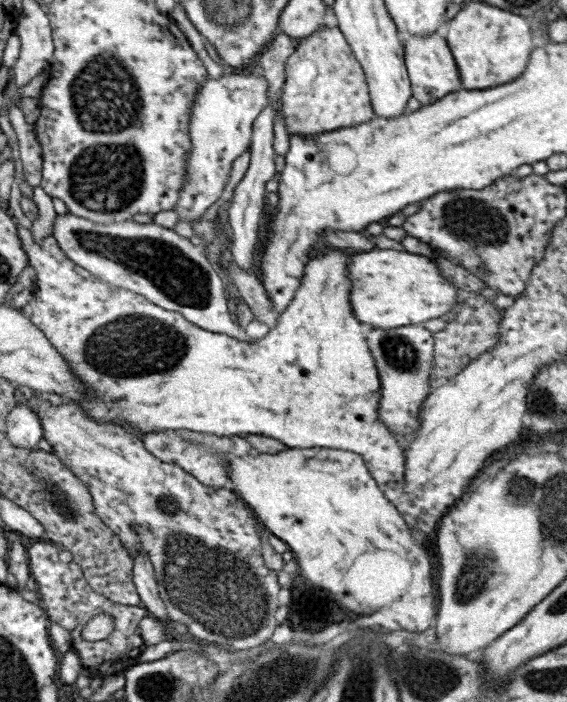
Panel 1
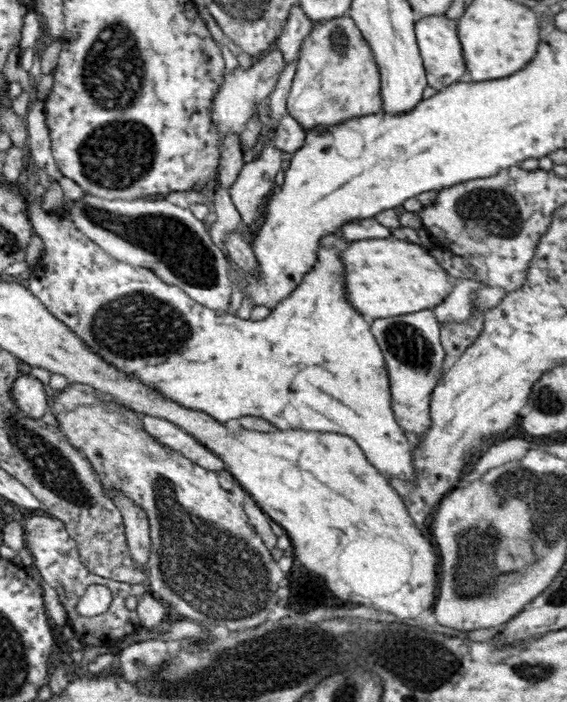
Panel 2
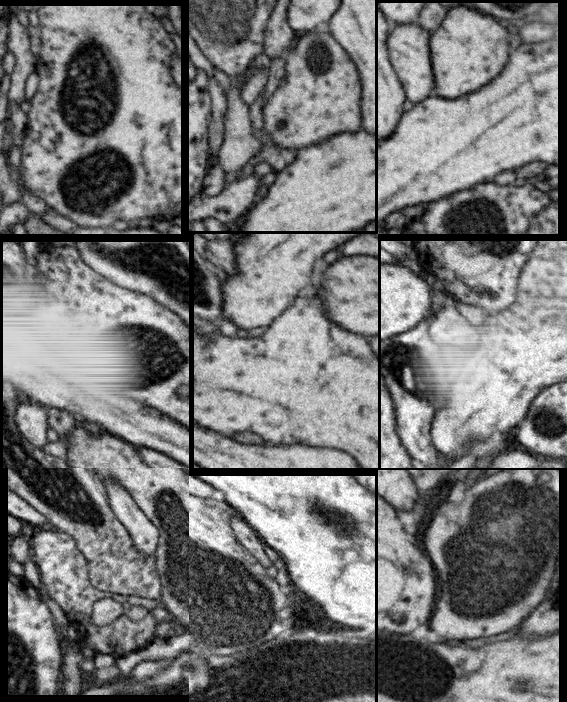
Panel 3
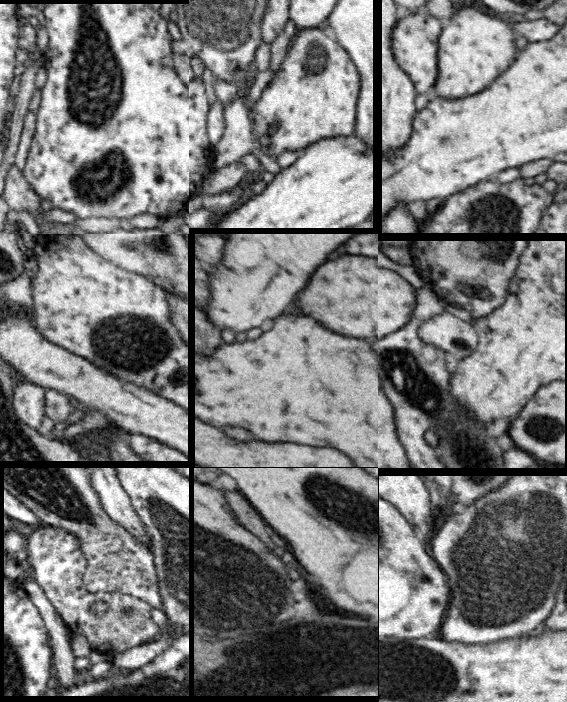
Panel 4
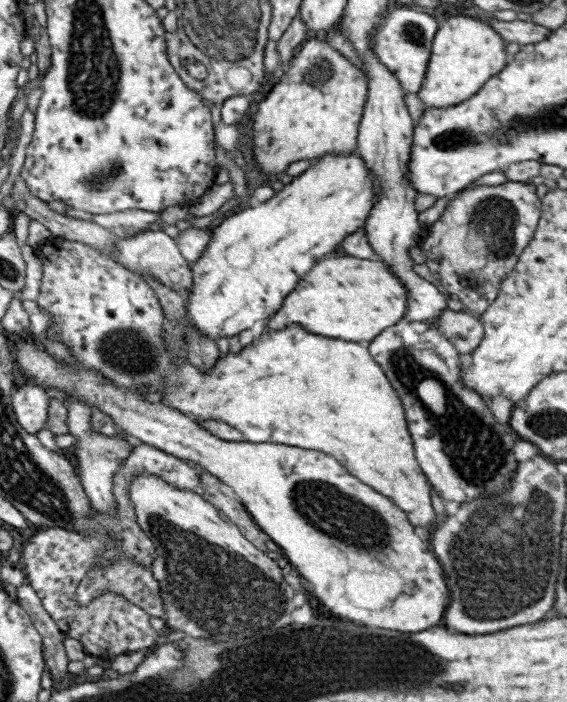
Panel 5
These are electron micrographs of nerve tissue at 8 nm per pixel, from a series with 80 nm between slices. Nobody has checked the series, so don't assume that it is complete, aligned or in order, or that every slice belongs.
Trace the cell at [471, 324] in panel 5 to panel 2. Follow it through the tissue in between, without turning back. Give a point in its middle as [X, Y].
[457, 307]

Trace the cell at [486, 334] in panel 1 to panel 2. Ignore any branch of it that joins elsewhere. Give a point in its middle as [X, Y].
[456, 338]

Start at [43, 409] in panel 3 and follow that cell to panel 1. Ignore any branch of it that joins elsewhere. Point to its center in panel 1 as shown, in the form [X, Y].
[25, 429]

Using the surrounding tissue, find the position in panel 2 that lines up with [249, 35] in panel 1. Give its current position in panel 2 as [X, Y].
[264, 17]

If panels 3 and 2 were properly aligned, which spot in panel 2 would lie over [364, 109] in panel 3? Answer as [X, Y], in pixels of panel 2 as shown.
[381, 98]

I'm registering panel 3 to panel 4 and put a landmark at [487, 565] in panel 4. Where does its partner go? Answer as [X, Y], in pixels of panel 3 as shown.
[477, 560]

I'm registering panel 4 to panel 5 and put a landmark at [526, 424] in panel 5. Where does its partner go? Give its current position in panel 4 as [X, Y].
[523, 431]

